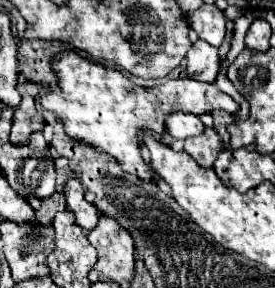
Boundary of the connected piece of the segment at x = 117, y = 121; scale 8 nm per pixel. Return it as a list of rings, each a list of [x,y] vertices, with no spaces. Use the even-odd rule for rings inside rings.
[[[64,50],[56,54],[50,62],[50,68],[58,78],[58,90],[44,94],[40,98],[42,106],[60,118],[70,138],[108,152],[122,164],[126,172],[132,172],[142,180],[154,180],[154,174],[150,174],[140,154],[140,146],[138,146],[140,128],[164,132],[164,114],[176,110],[192,112],[196,116],[204,112],[212,112],[216,108],[232,114],[240,110],[240,106],[228,94],[220,92],[210,82],[198,82],[186,76],[186,78],[166,80],[156,88],[144,90],[142,86],[134,86],[116,68],[94,64],[82,58],[80,54],[76,54],[74,50]]]

